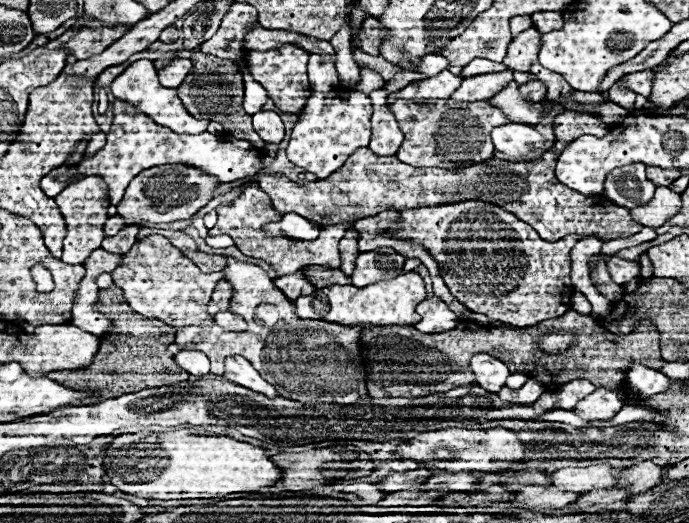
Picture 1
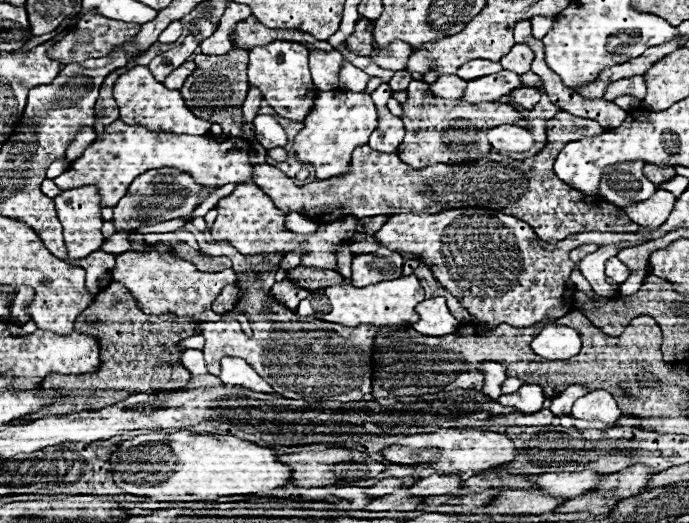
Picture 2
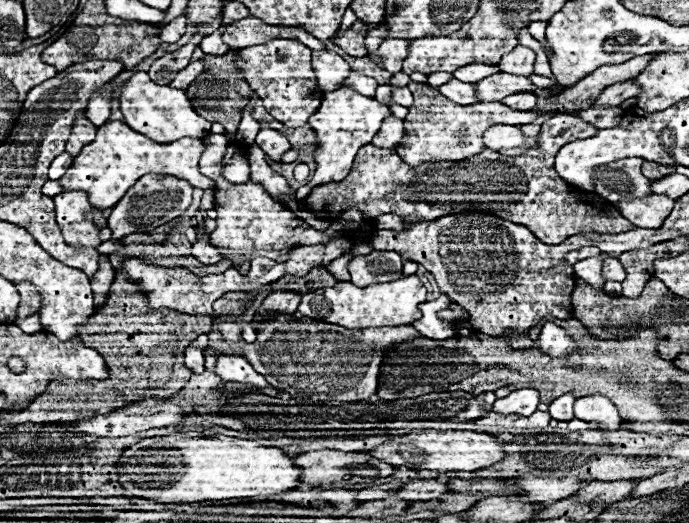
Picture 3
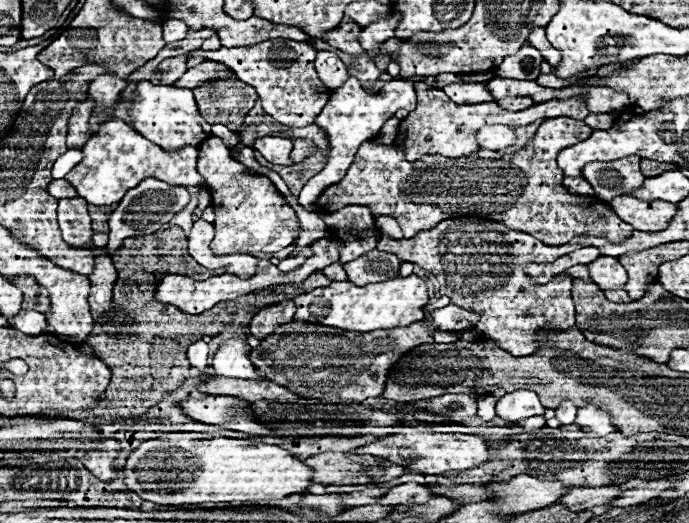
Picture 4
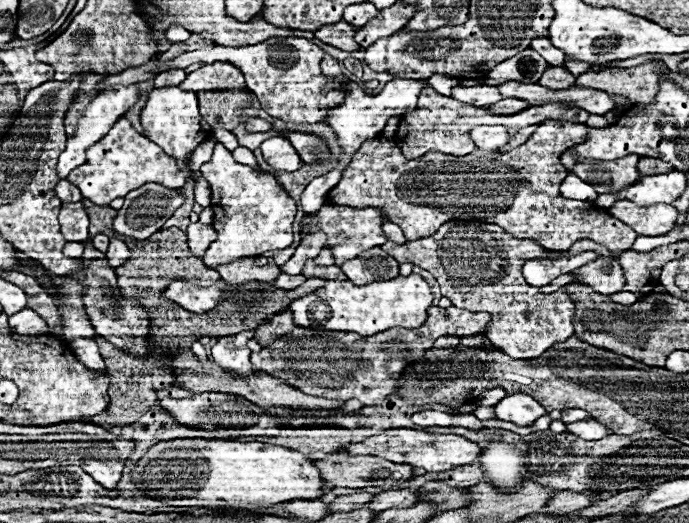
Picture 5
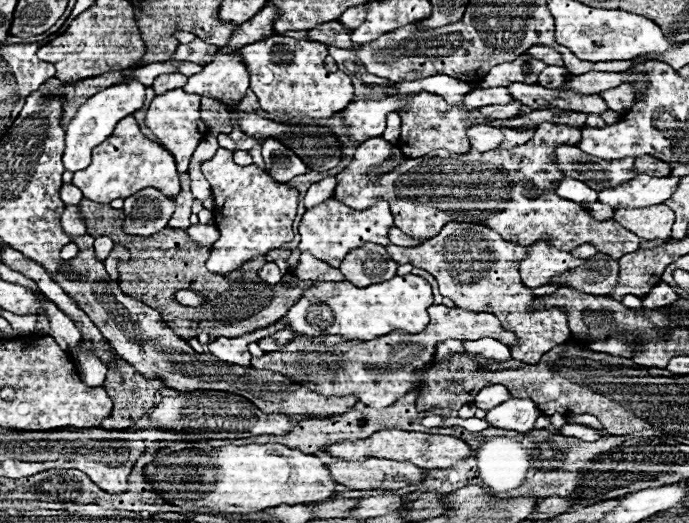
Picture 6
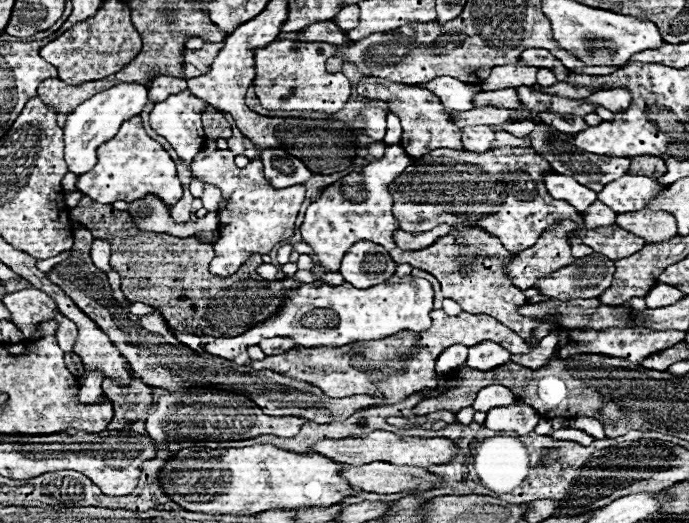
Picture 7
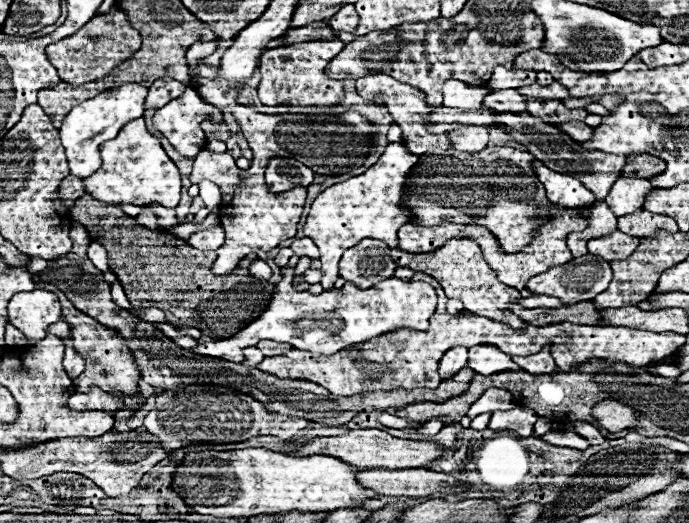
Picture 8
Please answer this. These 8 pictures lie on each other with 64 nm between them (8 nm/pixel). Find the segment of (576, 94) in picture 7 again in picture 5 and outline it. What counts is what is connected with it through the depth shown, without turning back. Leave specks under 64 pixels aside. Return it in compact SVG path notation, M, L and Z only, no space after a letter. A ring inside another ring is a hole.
M646 62L636 68L610 68L610 70L600 70L600 72L588 70L576 78L574 86L606 90L608 94L620 94L620 96L630 98L632 104L650 104L654 96L658 94L658 84L660 84L660 74L656 70L656 64L658 62Z

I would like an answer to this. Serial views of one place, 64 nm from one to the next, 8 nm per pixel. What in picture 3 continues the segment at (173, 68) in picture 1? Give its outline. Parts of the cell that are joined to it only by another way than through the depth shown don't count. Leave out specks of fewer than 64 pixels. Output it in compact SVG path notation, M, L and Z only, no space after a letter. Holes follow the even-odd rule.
M192 62L192 64L188 64L182 72L176 74L176 78L170 82L170 86L184 90L184 88L188 88L188 86L198 78L198 74L202 74L202 72L206 72L206 64L204 64L204 62Z

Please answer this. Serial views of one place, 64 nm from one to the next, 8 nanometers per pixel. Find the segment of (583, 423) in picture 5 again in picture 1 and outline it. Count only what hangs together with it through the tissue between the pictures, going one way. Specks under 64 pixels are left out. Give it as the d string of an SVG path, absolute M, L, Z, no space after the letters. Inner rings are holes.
M596 388L590 396L580 400L574 412L584 420L610 420L622 408L618 394L610 388Z

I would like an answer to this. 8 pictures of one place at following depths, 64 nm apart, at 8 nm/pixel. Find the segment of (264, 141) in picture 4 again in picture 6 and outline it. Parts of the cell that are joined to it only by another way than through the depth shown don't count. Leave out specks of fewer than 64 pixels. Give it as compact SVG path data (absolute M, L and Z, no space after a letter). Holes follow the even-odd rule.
M266 140L262 144L262 158L266 164L266 172L278 184L286 184L296 176L302 176L308 172L306 164L278 140Z

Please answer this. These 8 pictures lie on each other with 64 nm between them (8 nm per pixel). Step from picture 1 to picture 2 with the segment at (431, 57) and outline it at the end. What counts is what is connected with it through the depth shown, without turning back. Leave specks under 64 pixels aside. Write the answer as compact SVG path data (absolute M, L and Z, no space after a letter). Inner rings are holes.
M394 40L390 42L386 48L376 48L372 54L372 60L388 70L404 70L408 56L412 54L410 44L402 42L402 40Z

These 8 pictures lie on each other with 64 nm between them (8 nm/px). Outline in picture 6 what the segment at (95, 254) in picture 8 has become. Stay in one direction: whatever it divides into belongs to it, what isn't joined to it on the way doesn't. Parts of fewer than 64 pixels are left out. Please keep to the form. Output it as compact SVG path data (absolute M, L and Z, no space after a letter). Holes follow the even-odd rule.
M96 238L96 242L94 242L94 252L96 252L96 260L104 262L104 260L108 258L108 254L110 254L112 246L114 246L114 242L112 242L110 238Z

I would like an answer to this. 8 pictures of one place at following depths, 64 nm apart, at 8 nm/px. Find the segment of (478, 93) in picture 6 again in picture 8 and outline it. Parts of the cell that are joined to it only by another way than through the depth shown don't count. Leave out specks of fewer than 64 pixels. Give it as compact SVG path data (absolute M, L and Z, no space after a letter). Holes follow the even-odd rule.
M498 90L484 98L484 108L496 112L526 112L526 100L516 90Z

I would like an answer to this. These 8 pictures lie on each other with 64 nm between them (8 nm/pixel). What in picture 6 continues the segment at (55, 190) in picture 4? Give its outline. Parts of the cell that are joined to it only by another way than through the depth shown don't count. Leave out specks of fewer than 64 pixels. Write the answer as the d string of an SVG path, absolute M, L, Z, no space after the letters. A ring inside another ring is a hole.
M64 184L62 186L62 190L60 190L60 196L62 196L62 200L64 200L64 204L68 206L76 206L84 196L82 196L82 192L76 188L76 186L72 186L72 184Z

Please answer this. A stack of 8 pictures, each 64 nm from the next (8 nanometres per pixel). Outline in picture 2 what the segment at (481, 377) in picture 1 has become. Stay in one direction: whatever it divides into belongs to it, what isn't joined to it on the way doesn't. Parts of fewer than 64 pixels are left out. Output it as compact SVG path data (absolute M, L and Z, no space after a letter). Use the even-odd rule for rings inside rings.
M482 362L482 372L484 372L484 378L486 378L482 392L486 396L490 396L490 400L496 400L500 396L500 386L506 380L504 366L498 364L498 362Z

